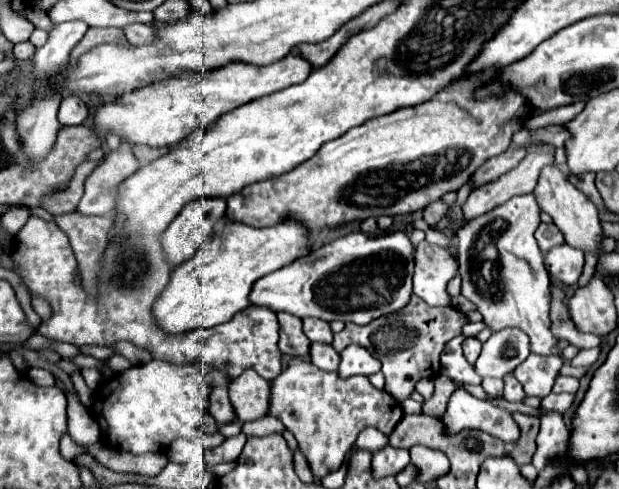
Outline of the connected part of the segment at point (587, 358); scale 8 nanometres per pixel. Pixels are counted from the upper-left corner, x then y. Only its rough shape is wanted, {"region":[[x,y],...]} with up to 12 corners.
{"region":[[586,349],[580,351],[570,365],[590,367],[600,349]]}

